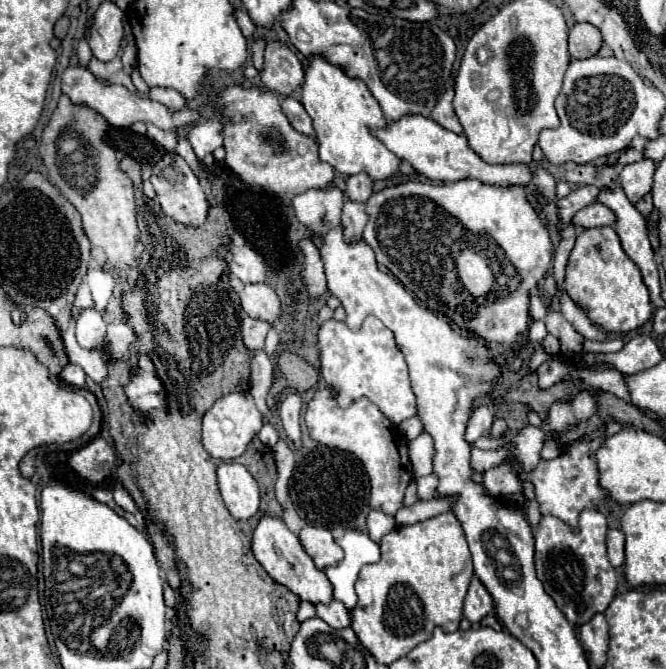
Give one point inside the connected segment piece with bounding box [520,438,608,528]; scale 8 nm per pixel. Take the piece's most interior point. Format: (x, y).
(564, 487)

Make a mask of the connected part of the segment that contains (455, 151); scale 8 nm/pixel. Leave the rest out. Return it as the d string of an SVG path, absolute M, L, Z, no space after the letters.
M404 116L398 122L390 122L386 128L376 130L376 136L392 150L398 158L410 162L420 174L436 182L458 182L464 178L476 178L490 186L530 186L532 170L526 164L486 164L468 146L464 134L454 134L442 128L432 118L424 116Z

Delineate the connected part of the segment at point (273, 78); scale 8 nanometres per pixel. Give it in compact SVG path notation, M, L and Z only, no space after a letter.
M270 42L264 50L264 70L260 76L268 90L288 96L296 88L300 88L304 70L296 54L286 44Z

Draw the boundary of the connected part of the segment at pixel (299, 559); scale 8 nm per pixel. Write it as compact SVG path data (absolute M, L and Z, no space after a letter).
M268 514L260 518L258 526L252 532L252 552L256 560L264 566L264 570L278 584L292 590L300 600L308 600L312 604L314 602L326 604L332 600L332 590L330 590L330 582L326 582L326 574L314 566L312 558L304 552L298 536L294 536L280 518L274 518Z

